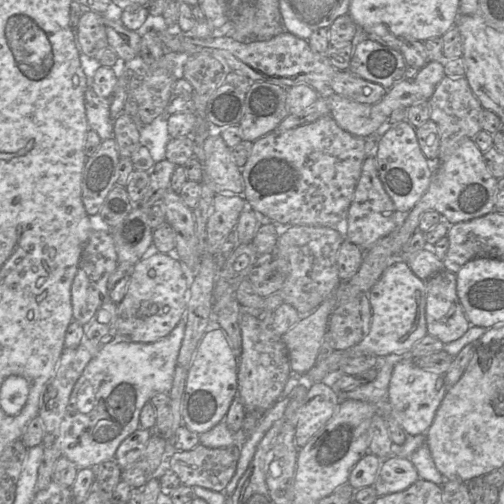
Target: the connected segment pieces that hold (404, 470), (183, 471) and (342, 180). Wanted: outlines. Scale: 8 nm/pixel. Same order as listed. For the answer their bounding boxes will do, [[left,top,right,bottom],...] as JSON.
[[374,455,419,496],[168,444,239,492],[241,115,365,229]]

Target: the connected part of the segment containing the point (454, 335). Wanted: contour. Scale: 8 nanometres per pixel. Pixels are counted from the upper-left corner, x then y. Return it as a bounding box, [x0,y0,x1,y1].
[425,269,471,344]

